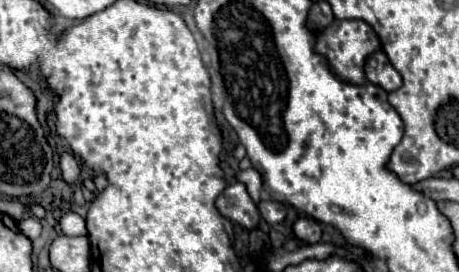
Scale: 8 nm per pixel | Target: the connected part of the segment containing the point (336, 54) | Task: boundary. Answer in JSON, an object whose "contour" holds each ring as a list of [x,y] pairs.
{"contour":[[[335,20],[333,24],[329,24],[323,30],[323,34],[315,42],[315,52],[327,60],[327,66],[331,68],[331,72],[339,80],[355,84],[355,86],[365,82],[365,74],[363,74],[365,58],[379,48],[381,48],[381,42],[379,42],[377,34],[363,20]]]}

